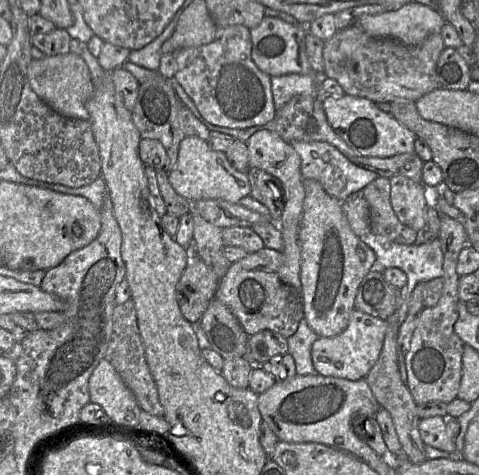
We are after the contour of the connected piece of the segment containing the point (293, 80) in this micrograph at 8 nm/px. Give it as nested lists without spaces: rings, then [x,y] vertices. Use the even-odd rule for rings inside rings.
[[[323,73],[313,74],[288,74],[271,77],[271,90],[276,110],[279,110],[285,103],[296,95],[315,96],[319,85],[327,77]]]

